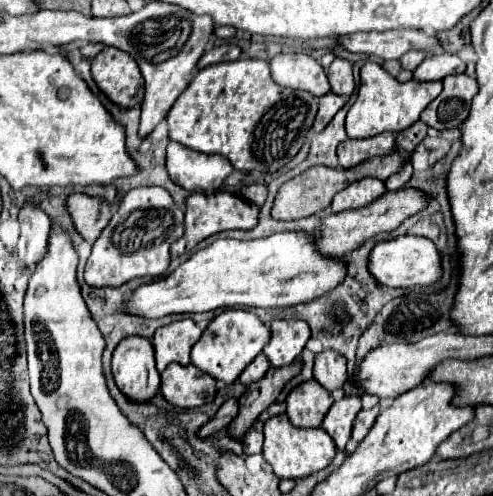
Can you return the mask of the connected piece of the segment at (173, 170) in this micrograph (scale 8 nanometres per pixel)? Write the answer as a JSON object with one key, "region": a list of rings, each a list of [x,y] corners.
{"region":[[[177,142],[167,146],[167,172],[169,178],[193,192],[193,190],[219,190],[223,180],[233,172],[233,166],[225,156],[199,154]]]}

